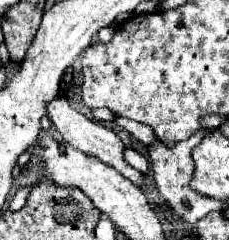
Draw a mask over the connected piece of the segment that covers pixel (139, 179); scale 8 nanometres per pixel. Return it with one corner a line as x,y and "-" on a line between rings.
56,97
56,99
52,99
52,101
48,103
48,117
50,117
50,121
54,123
54,127
58,129
58,133
62,135
62,139
64,139
70,147
74,147
74,149
78,149
78,151
82,151
82,153
94,155
94,157
98,157
100,161
104,161
106,165
112,165
112,167
118,169
126,179
130,179
134,185
138,185
138,187
144,185
144,175
142,175
140,171
136,171
134,167
130,167
130,165
124,161
124,149
126,149
126,147
124,147
124,143
120,141
120,137
118,137
114,131
110,131
110,129
106,129
104,125
100,125
100,123
96,123
96,121
84,117
82,113
74,111
64,97

